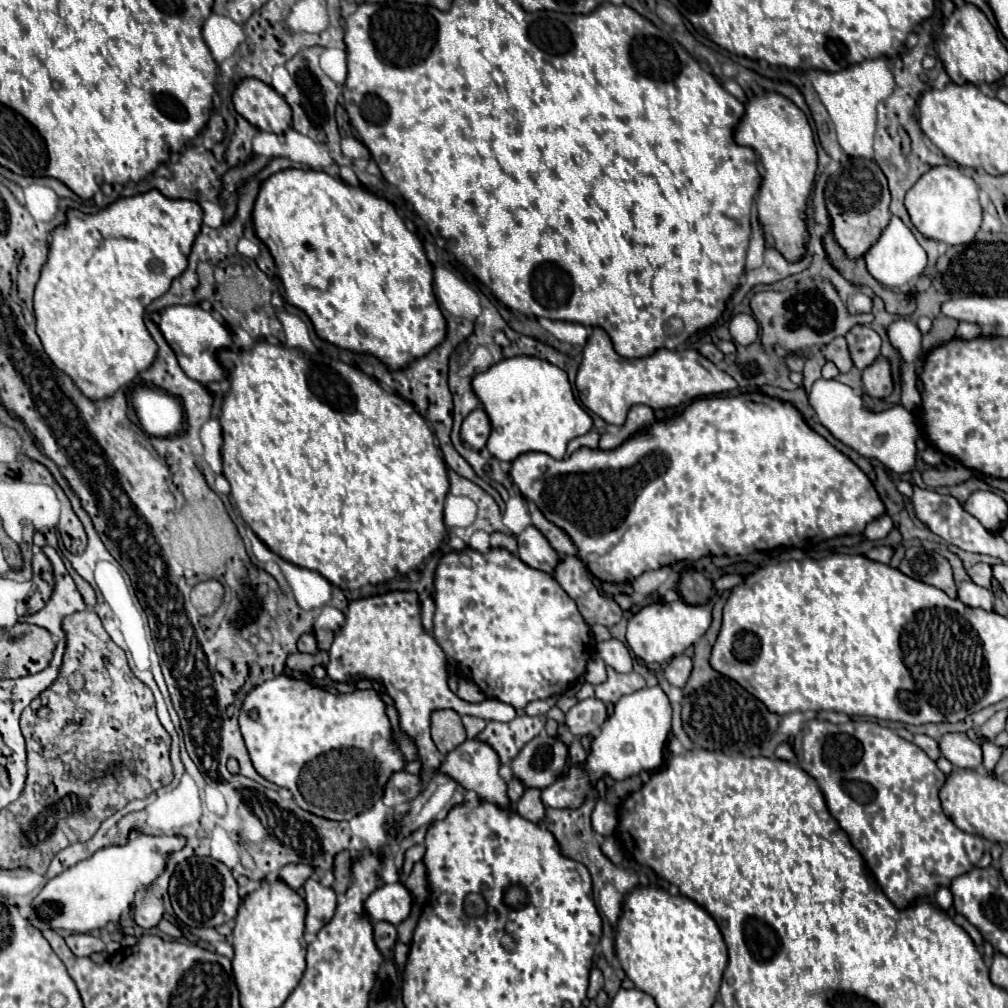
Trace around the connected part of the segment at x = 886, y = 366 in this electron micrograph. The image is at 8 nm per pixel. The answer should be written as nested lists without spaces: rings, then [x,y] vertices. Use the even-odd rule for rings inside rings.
[[[878,357],[872,365],[864,369],[862,375],[862,387],[868,395],[876,399],[884,399],[894,391],[894,379],[892,379],[892,367],[890,361],[884,357]]]

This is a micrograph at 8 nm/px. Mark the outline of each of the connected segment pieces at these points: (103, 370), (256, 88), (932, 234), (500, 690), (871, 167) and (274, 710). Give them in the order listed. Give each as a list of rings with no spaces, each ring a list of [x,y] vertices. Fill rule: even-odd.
[[[150,189],[146,193],[134,195],[134,197],[120,197],[114,203],[110,203],[108,207],[104,207],[98,213],[82,213],[78,209],[68,209],[66,211],[66,223],[56,227],[52,231],[52,241],[50,241],[50,249],[48,249],[48,261],[44,263],[42,271],[40,271],[40,281],[36,283],[36,293],[34,293],[34,313],[36,313],[36,333],[42,339],[44,351],[48,353],[48,357],[52,359],[52,363],[62,369],[66,375],[70,375],[76,383],[76,387],[90,399],[102,399],[102,397],[110,397],[114,395],[120,385],[130,383],[142,369],[148,369],[156,357],[156,343],[150,337],[148,329],[144,327],[144,309],[150,301],[154,301],[156,297],[164,295],[172,281],[176,277],[180,277],[184,273],[184,269],[188,267],[188,255],[190,255],[190,247],[196,239],[196,235],[200,233],[202,225],[202,209],[196,201],[172,201],[170,197],[164,197],[158,189]]]
[[[244,77],[238,81],[232,103],[236,111],[246,117],[254,127],[284,133],[292,123],[292,109],[280,93],[260,79]]]
[[[934,167],[918,179],[918,183],[906,193],[906,211],[912,225],[930,239],[942,241],[946,245],[962,245],[972,241],[980,229],[982,209],[978,203],[978,185],[972,177],[966,177],[956,167]]]
[[[466,547],[466,549],[462,549],[462,551],[450,551],[450,553],[446,553],[446,555],[440,559],[438,567],[436,567],[436,577],[434,577],[434,605],[436,605],[434,619],[432,619],[434,639],[436,639],[438,645],[444,649],[448,661],[456,667],[456,671],[460,673],[460,677],[474,681],[486,697],[494,697],[494,699],[500,699],[500,701],[504,701],[504,703],[514,705],[516,709],[524,709],[530,701],[548,699],[548,697],[554,697],[554,695],[558,695],[558,693],[562,693],[562,691],[568,689],[572,683],[580,681],[580,677],[582,677],[584,671],[586,671],[586,663],[588,663],[588,659],[590,659],[590,627],[588,627],[588,623],[584,621],[584,617],[580,615],[580,611],[576,609],[576,603],[574,603],[574,601],[568,597],[568,593],[554,581],[552,575],[524,565],[524,561],[520,561],[518,555],[510,553],[510,551],[504,549],[504,547],[490,549],[490,551],[486,551],[486,553],[480,553],[480,551],[472,549],[472,547]]]
[[[852,159],[828,177],[824,189],[826,209],[832,221],[832,233],[836,243],[844,249],[848,259],[860,259],[878,241],[880,233],[890,221],[890,191],[884,173],[870,159]]]
[[[278,675],[256,685],[246,695],[238,721],[254,769],[270,783],[290,789],[298,807],[324,819],[348,821],[354,815],[366,811],[378,799],[382,799],[388,779],[404,767],[404,757],[392,739],[392,725],[386,715],[386,703],[374,689],[356,689],[354,693],[334,695],[308,681]],[[250,709],[260,713],[258,721],[248,717]]]

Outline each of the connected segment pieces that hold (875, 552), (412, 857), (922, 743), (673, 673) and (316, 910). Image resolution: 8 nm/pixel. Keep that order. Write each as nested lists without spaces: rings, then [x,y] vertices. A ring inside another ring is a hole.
[[[874,547],[866,553],[868,559],[874,559],[874,561],[880,561],[880,563],[888,563],[894,555],[894,549],[892,547]]]
[[[414,845],[406,851],[406,857],[404,857],[404,869],[401,871],[400,882],[404,882],[408,875],[411,873],[412,865],[416,861],[422,860],[424,857],[424,845]]]
[[[914,735],[914,739],[912,739],[912,743],[914,745],[918,745],[930,759],[938,759],[940,757],[940,749],[938,749],[938,743],[932,739],[932,737],[928,737],[928,735]]]
[[[688,655],[674,657],[664,669],[664,677],[674,687],[684,687],[688,677],[690,677],[690,673],[692,673],[692,659]]]
[[[316,879],[304,883],[304,901],[306,901],[306,931],[318,933],[336,911],[336,893],[330,887],[320,885]]]

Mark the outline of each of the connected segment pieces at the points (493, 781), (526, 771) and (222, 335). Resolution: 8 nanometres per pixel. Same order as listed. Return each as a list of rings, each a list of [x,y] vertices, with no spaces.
[[[466,739],[464,745],[458,745],[452,753],[448,753],[448,757],[444,759],[444,763],[440,765],[440,769],[436,773],[452,777],[466,791],[474,791],[482,801],[494,803],[500,809],[512,809],[512,803],[506,793],[508,785],[500,777],[500,765],[502,765],[500,757],[490,745],[484,745],[484,741],[480,741],[480,739]]]
[[[536,737],[510,763],[512,775],[526,787],[544,789],[562,775],[568,747],[560,739]]]
[[[172,305],[160,313],[160,331],[170,343],[172,351],[178,357],[180,367],[188,377],[200,381],[202,385],[212,381],[222,381],[226,377],[224,369],[216,359],[216,351],[222,347],[232,347],[230,331],[224,323],[216,321],[212,313],[202,311],[198,305]]]

